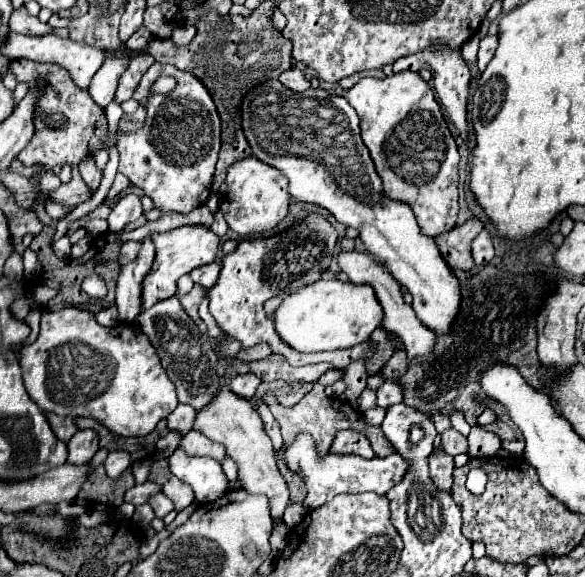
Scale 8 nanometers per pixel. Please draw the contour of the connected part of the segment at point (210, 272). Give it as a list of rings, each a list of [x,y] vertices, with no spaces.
[[[207,263],[207,265],[201,265],[197,269],[193,269],[189,273],[189,277],[193,279],[193,283],[199,283],[207,289],[211,289],[219,277],[219,263]]]

